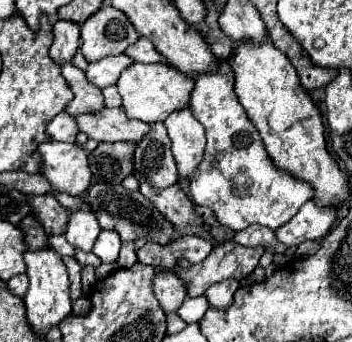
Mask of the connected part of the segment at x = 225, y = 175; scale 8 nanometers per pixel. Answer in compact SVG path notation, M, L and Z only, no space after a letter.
M220 62L218 72L200 74L192 92L190 108L206 128L204 158L190 176L190 194L194 204L208 206L220 224L232 230L244 230L252 224L278 230L286 224L304 202L314 196L314 188L286 170L274 166L264 150L256 126L234 92L234 72L228 62Z

